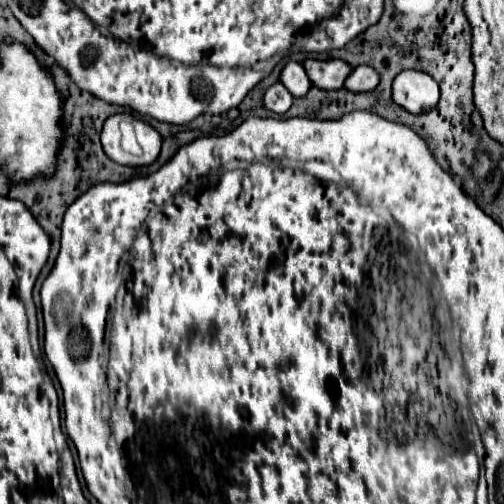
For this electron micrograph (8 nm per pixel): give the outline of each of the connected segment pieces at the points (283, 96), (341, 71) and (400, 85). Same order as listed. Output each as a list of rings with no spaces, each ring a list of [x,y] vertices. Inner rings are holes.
[[[280,82],[270,86],[264,94],[264,106],[272,112],[286,112],[290,108],[290,102],[292,102],[292,96]]]
[[[306,60],[306,74],[322,90],[340,90],[352,74],[352,66],[342,60]]]
[[[404,70],[394,78],[392,84],[394,102],[412,114],[424,114],[436,108],[440,100],[438,82],[420,70]]]

